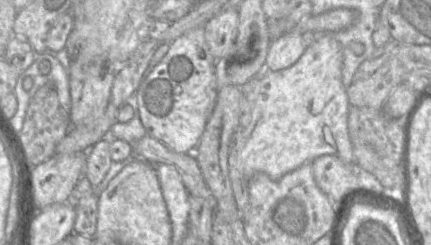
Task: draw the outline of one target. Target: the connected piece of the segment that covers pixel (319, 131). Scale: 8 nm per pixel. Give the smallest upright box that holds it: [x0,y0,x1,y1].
[232,33,355,180]

